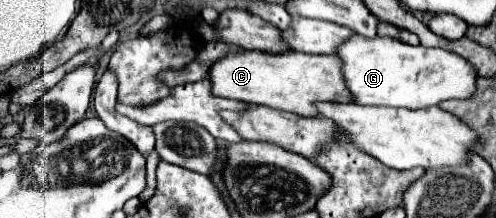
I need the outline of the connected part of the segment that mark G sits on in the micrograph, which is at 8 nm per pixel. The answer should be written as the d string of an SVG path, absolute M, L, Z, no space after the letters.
M352 35L344 45L338 49L338 57L342 59L344 79L348 89L354 95L354 101L360 105L386 105L386 107L404 107L404 109L424 109L432 105L440 105L448 99L468 99L476 93L476 79L478 73L468 65L468 61L452 51L446 49L428 49L428 47L412 47L392 37L360 37Z

